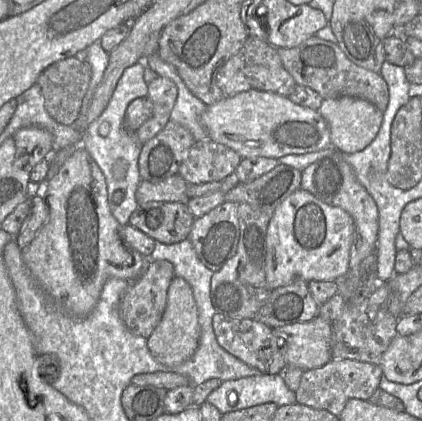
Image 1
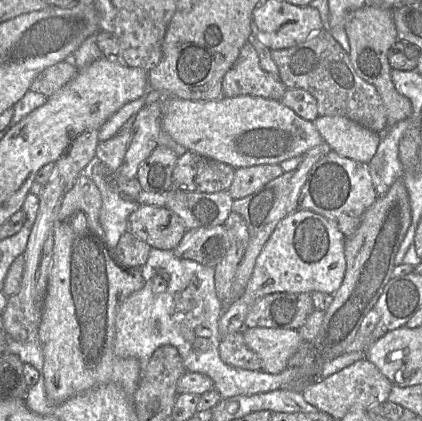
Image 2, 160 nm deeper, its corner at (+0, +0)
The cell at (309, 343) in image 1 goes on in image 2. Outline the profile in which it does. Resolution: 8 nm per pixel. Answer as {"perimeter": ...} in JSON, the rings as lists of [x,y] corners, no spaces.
{"perimeter":[[[245,327],[242,331],[245,344],[259,357],[261,361],[262,369],[260,371],[271,374],[278,374],[285,370],[289,365],[290,358],[297,352],[303,343],[298,330]]]}

